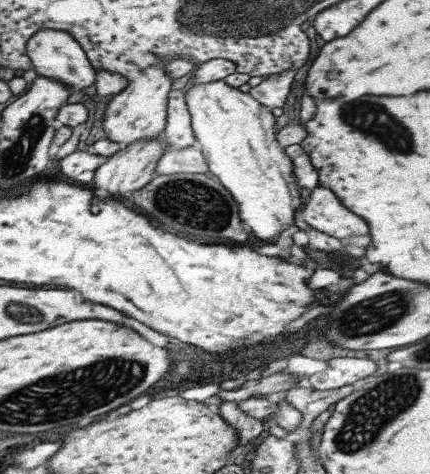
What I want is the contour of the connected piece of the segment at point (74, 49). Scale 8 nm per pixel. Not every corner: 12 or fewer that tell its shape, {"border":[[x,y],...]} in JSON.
{"border":[[38,31],[25,52],[39,76],[73,92],[96,83],[85,50],[65,31]]}

